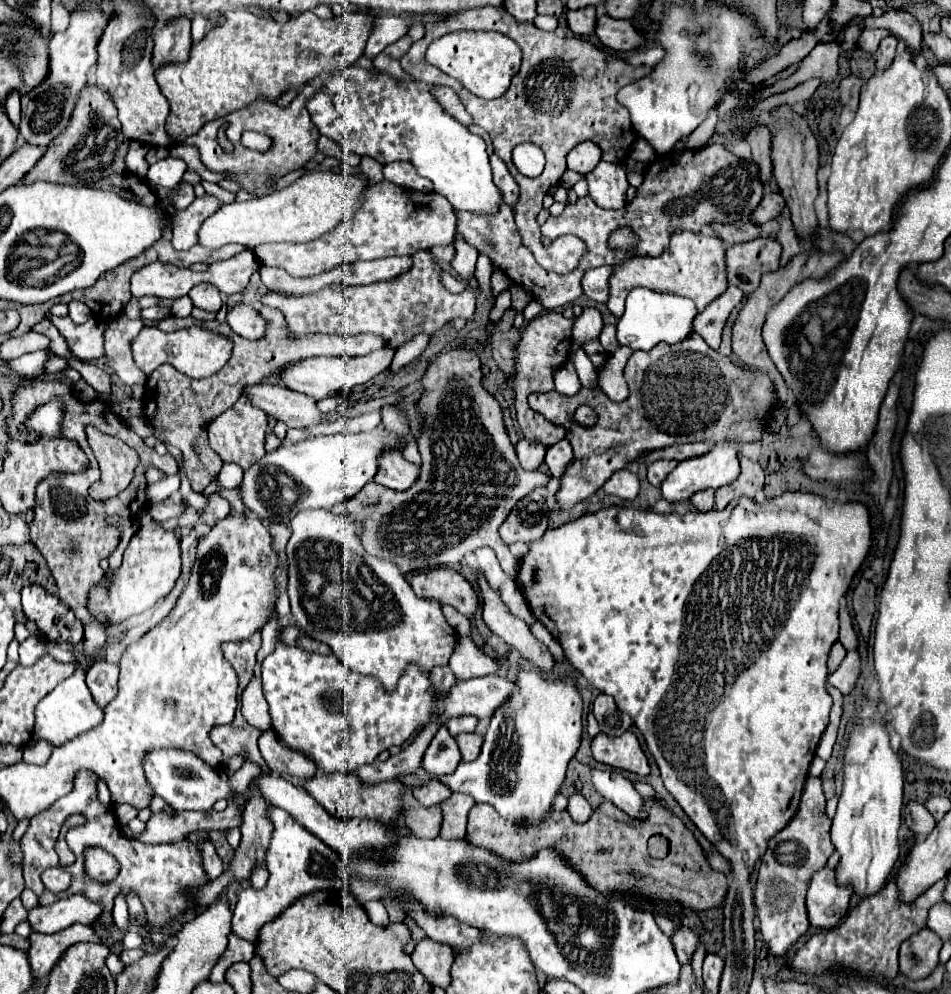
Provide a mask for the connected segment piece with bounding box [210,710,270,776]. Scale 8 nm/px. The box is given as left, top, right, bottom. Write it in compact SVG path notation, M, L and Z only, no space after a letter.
M236 710L236 716L230 724L226 726L216 726L210 732L212 742L224 752L226 758L232 758L236 754L244 756L244 760L252 760L254 764L258 764L262 768L262 774L270 774L270 768L266 768L266 762L262 760L262 754L258 752L258 738L260 738L260 730L250 726L244 716L240 714L240 710Z

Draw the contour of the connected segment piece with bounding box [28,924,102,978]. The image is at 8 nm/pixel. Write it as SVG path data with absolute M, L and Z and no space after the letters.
M74 924L70 928L64 928L56 934L40 934L32 932L30 934L30 948L28 948L28 958L32 964L32 974L36 978L48 976L54 964L62 958L66 948L78 944L78 942L102 942L102 938L94 932L92 926L84 924Z

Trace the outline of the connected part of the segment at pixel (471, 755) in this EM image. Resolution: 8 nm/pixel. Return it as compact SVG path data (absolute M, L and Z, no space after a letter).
M458 734L456 740L458 740L464 762L470 762L470 760L478 758L478 752L480 752L482 740L484 740L482 736L478 736L478 734Z

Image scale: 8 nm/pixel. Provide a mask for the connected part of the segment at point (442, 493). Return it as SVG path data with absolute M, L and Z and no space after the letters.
M448 350L432 356L428 360L428 368L422 376L422 386L426 394L422 396L418 408L426 418L426 426L418 438L418 450L422 456L420 478L410 490L394 492L376 482L368 482L352 500L354 506L362 506L364 510L352 512L362 524L362 546L368 554L376 558L390 558L398 564L402 574L416 572L416 570L430 570L446 564L456 564L464 558L466 552L474 552L476 548L490 546L502 570L518 582L518 558L512 556L508 546L502 542L498 528L502 520L510 514L510 508L530 494L534 488L544 486L550 476L542 474L540 470L524 470L518 464L518 456L514 454L514 446L508 440L500 404L482 388L480 384L480 358L472 350Z

